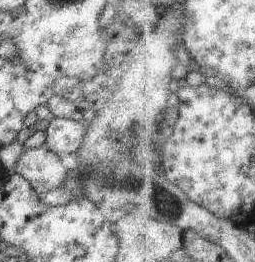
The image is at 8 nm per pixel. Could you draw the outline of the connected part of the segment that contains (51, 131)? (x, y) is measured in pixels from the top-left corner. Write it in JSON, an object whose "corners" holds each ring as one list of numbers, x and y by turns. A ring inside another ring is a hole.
{"corners":[[53,118,47,125,43,125,46,142,43,144,59,155,75,153,83,143,85,123,76,122,69,118]]}

